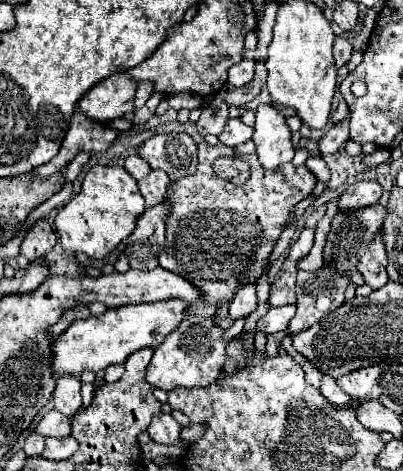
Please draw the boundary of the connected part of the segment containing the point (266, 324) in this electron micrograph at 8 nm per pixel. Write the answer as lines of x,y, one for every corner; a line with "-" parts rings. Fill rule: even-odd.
284,305
284,307
272,307
268,309
268,313
258,321
258,329
264,331
266,335
284,331
290,323
290,319
294,317
296,307
294,305

